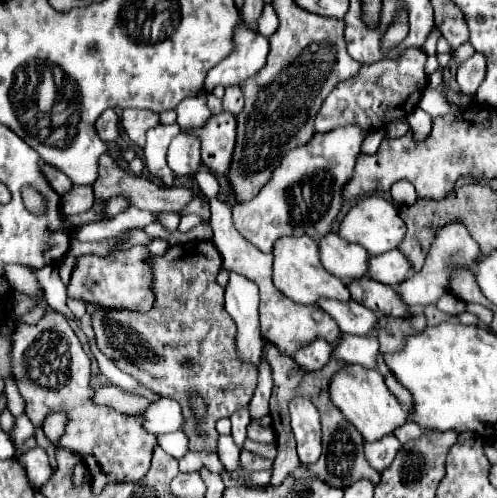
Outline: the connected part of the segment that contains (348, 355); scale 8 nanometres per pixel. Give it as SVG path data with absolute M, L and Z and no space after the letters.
M341 333L337 347L333 347L333 359L345 363L357 363L367 369L375 369L375 357L379 353L377 337L357 337Z

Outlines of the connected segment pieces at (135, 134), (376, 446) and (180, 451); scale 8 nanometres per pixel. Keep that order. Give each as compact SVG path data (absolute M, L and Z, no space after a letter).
M125 109L123 111L123 129L129 135L129 139L143 149L145 143L145 133L147 129L159 125L159 115L153 111L139 111L139 109Z
M387 435L383 439L377 439L375 443L365 441L363 449L365 449L365 459L371 463L371 467L375 471L383 471L385 467L391 465L395 453L401 449L401 443L393 435Z
M181 431L167 433L167 435L157 435L157 443L165 453L173 455L175 459L181 459L189 451L187 449L187 437Z

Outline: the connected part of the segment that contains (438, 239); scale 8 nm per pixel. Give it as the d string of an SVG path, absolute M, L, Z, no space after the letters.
M451 221L451 223L443 225L441 231L437 231L433 235L433 243L431 243L431 249L427 253L423 269L409 275L405 279L405 283L399 285L399 297L407 303L407 307L411 311L421 309L429 303L435 303L443 293L447 293L447 281L449 281L451 267L453 265L469 267L471 263L477 261L477 257L479 257L479 245L473 241L473 237L469 233L465 233L465 225L461 221Z

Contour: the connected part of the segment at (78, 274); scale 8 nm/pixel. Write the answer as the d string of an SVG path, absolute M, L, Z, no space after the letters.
M143 245L131 247L127 251L117 251L105 257L99 255L83 255L77 259L69 285L67 295L79 297L87 303L97 303L103 307L129 307L137 311L149 311L153 305L151 293L151 273L147 263L143 261L149 251Z

